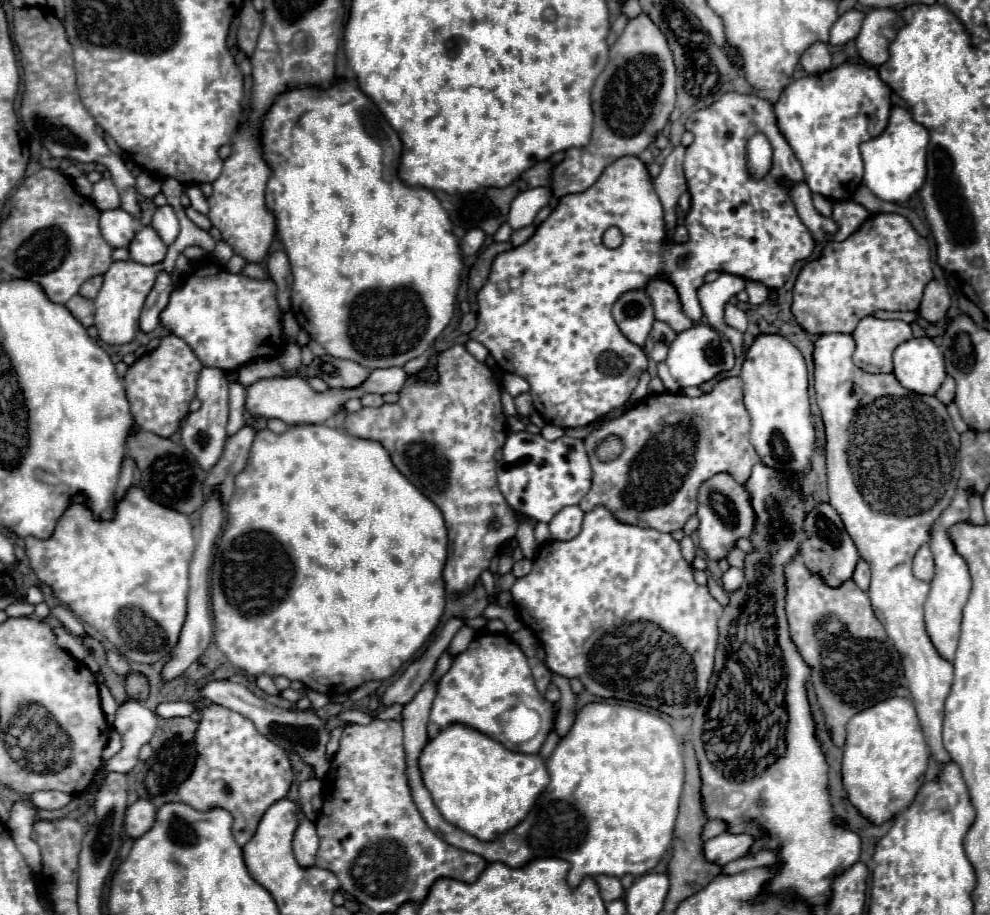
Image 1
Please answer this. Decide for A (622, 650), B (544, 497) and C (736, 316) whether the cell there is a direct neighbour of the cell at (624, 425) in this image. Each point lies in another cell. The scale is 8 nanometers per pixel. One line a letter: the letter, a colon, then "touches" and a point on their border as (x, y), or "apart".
A: touches (626, 523)
B: touches (591, 470)
C: apart

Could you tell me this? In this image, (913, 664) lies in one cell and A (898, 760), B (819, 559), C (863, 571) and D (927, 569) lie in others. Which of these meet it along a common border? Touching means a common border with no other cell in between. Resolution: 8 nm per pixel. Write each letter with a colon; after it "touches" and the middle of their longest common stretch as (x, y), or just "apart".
A: touches (920, 724)
B: touches (845, 529)
C: touches (870, 571)
D: touches (912, 566)

